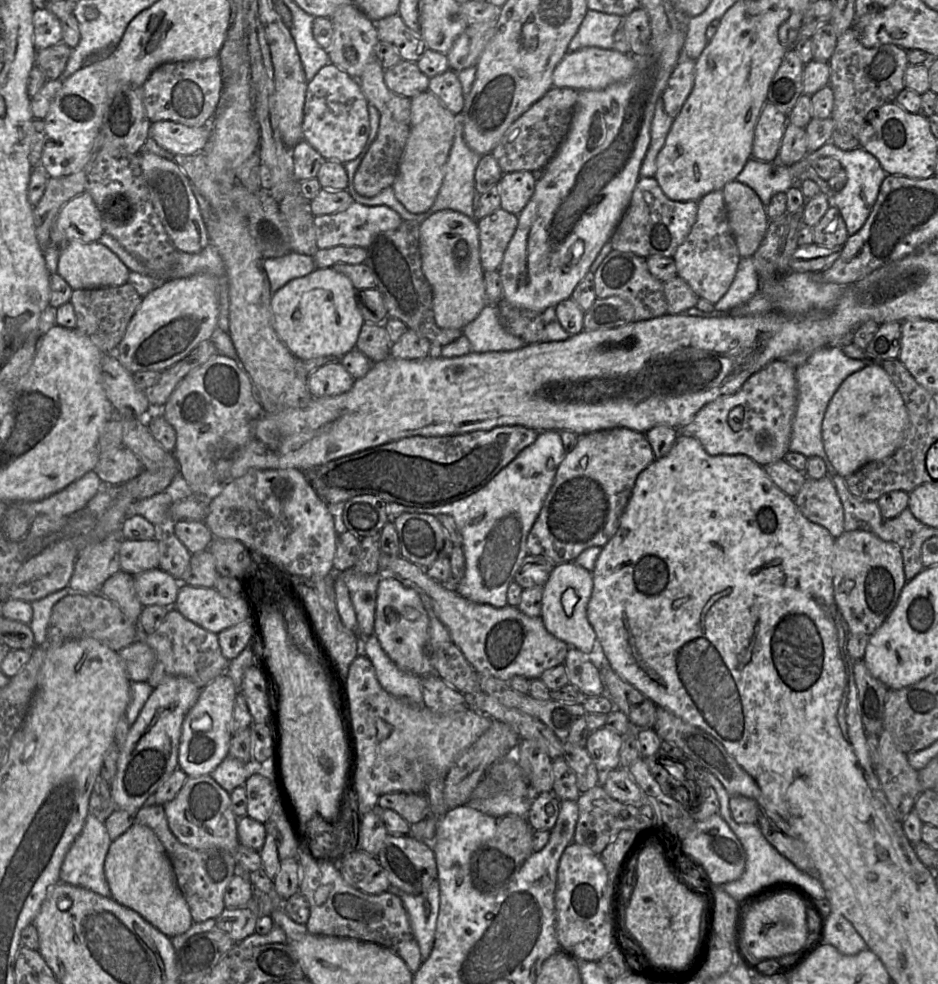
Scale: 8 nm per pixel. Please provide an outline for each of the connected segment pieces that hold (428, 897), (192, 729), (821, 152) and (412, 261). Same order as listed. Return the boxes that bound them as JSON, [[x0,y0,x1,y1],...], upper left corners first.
[[388,879,440,962],[178,674,236,777],[801,141,887,236],[363,220,462,346]]

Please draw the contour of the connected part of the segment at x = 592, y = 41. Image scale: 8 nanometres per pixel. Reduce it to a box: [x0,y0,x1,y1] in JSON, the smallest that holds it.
[568,9,623,52]

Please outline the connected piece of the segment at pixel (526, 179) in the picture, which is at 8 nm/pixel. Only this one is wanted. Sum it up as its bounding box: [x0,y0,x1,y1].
[498,171,536,215]

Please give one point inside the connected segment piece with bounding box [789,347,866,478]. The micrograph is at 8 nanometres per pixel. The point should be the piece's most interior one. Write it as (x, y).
(818, 379)

